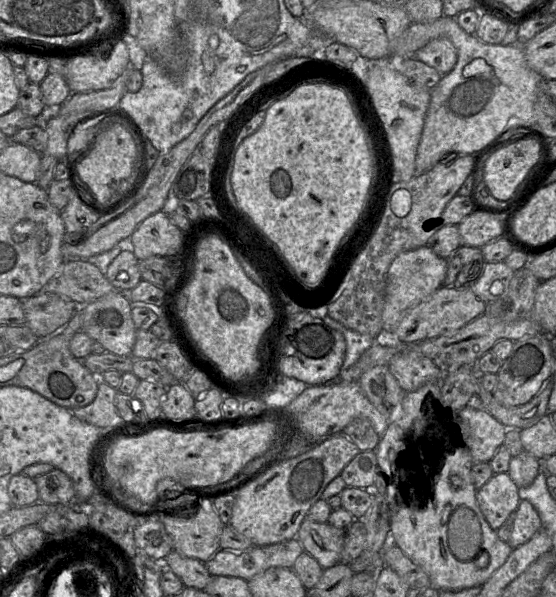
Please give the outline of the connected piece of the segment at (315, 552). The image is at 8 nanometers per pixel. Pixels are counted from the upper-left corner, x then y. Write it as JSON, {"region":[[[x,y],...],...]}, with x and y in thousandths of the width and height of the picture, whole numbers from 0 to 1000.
{"region":[[[556,869],[543,874],[534,899],[547,925],[561,931],[581,953],[613,940],[621,886],[586,876],[568,876]]]}

